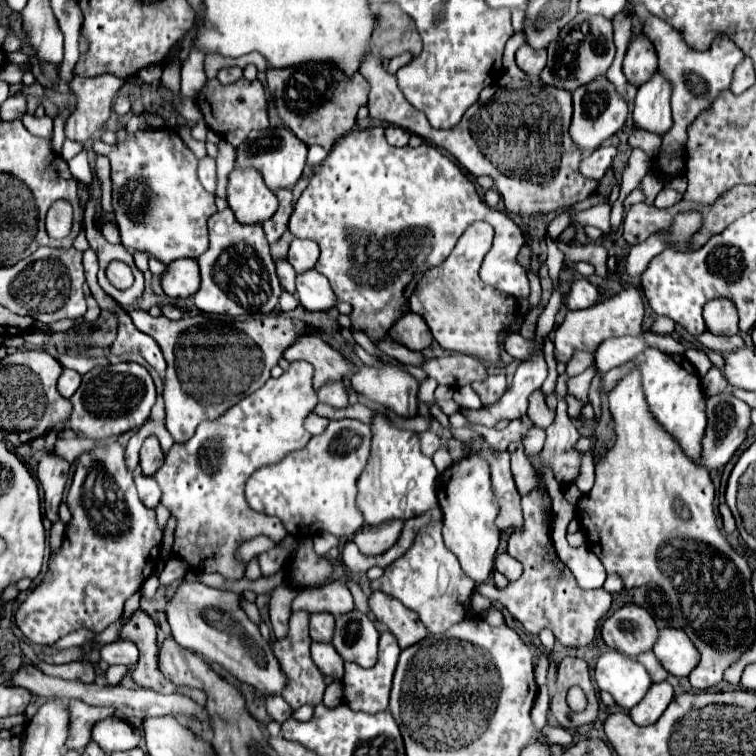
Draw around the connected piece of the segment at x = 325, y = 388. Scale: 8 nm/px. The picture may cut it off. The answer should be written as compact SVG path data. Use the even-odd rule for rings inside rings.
M330 381L330 383L322 385L320 389L316 389L316 395L318 395L320 403L328 403L332 407L348 405L348 391L342 381Z

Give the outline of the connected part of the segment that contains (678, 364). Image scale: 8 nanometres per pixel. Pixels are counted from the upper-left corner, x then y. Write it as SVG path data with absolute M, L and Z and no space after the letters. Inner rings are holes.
M646 347L640 355L636 355L628 363L602 375L598 391L610 393L618 385L618 381L622 381L632 369L638 369L640 377L642 377L642 389L646 395L646 403L648 403L652 417L680 443L684 455L694 461L694 457L698 457L700 439L706 429L706 413L704 413L706 403L704 403L702 387L698 383L700 377L696 373L694 365L682 355L678 355L678 359L684 359L684 365L682 365L682 361L674 361L674 359L676 359L676 355L668 355L668 353L662 353L660 349Z

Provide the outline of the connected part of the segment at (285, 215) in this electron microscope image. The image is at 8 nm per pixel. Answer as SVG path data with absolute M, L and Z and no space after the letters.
M278 189L276 191L276 197L278 197L278 211L262 223L262 229L266 233L266 239L268 243L274 243L282 237L282 233L286 231L286 225L288 225L288 219L292 215L292 191L290 189Z

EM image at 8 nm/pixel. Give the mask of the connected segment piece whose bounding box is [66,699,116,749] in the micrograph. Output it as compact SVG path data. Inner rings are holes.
M72 699L68 703L68 709L70 709L70 735L66 741L68 749L84 749L84 743L88 743L88 733L92 731L92 727L98 721L112 717L116 711L110 707L86 705L80 699Z

